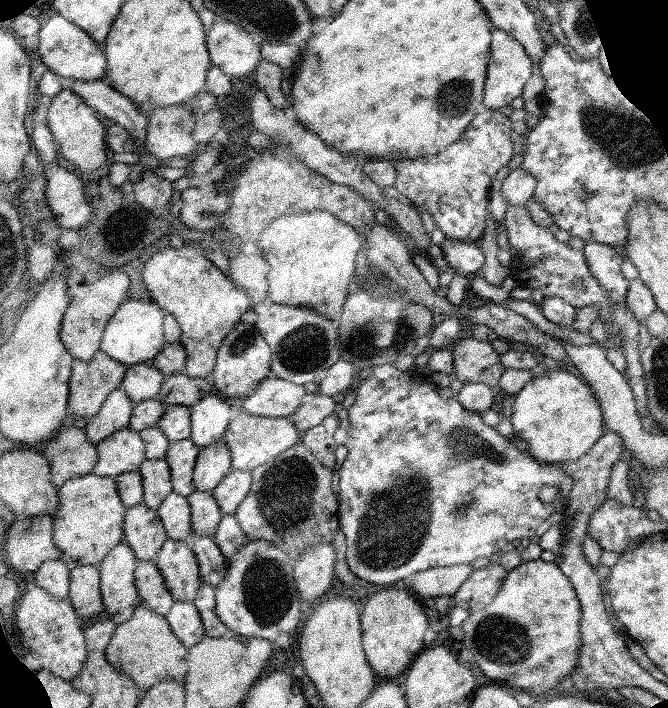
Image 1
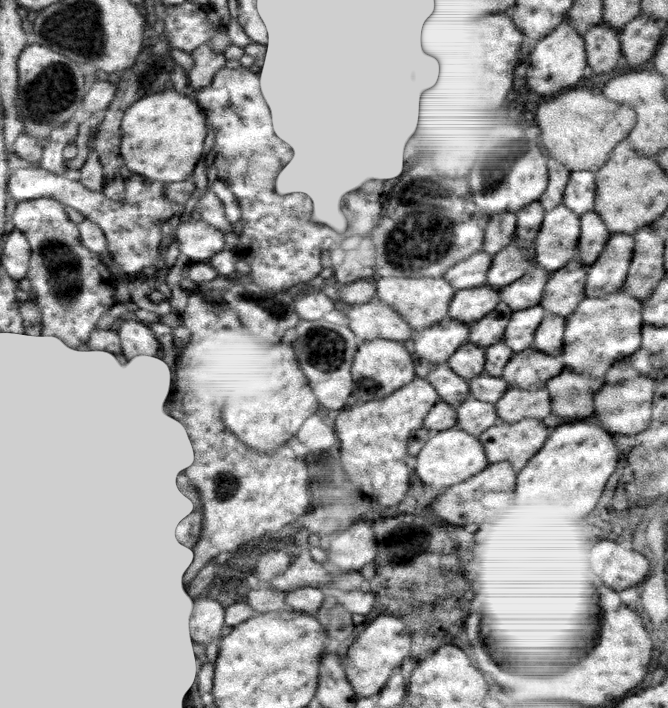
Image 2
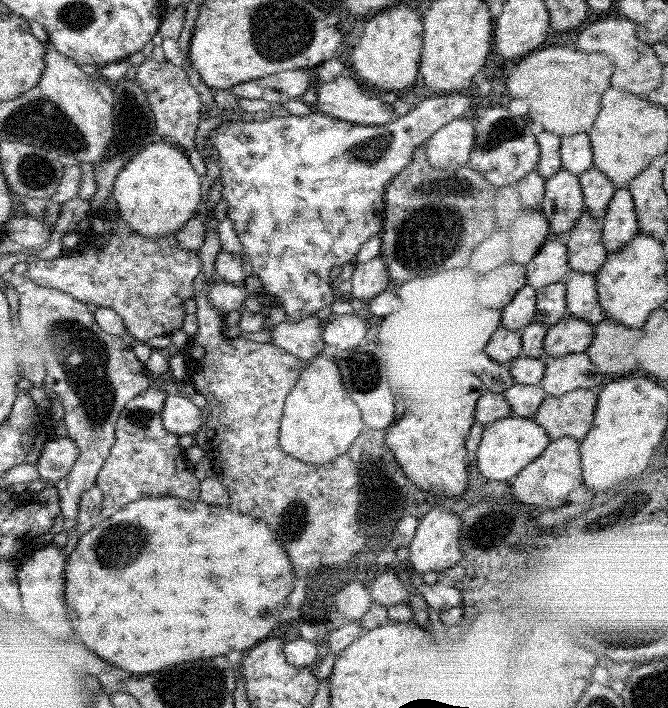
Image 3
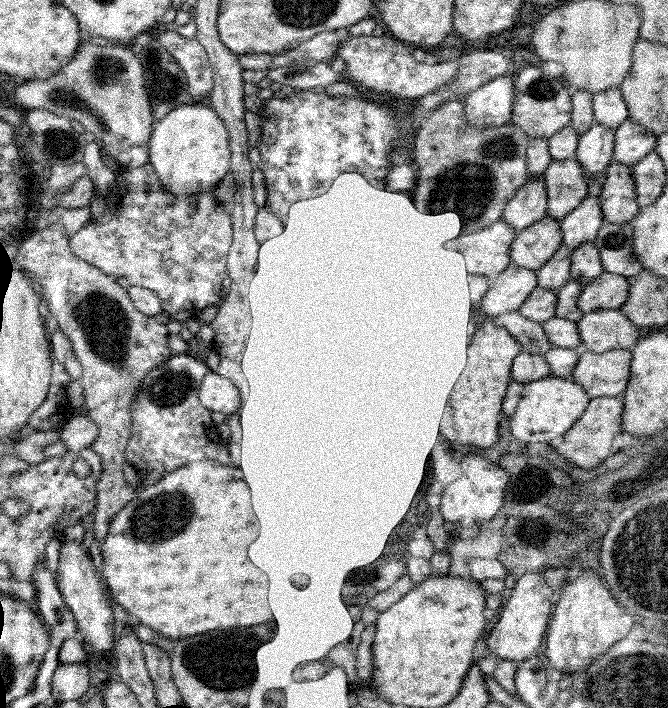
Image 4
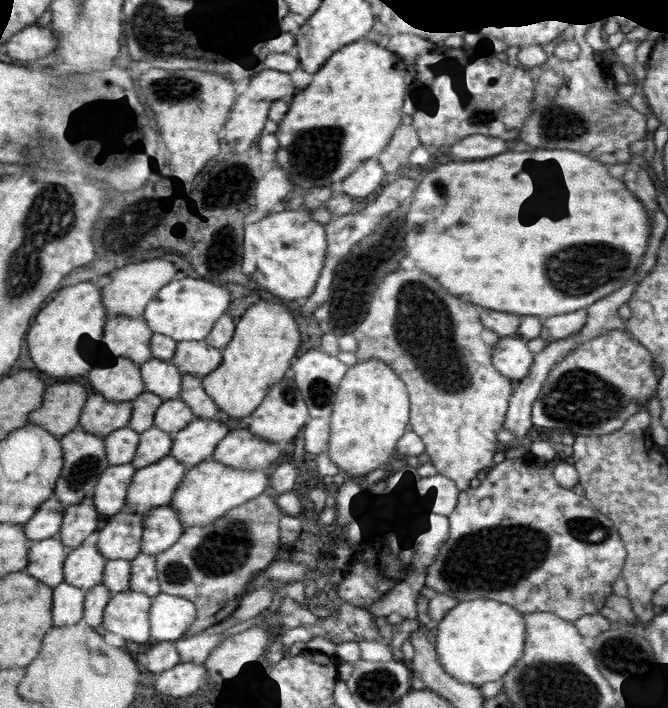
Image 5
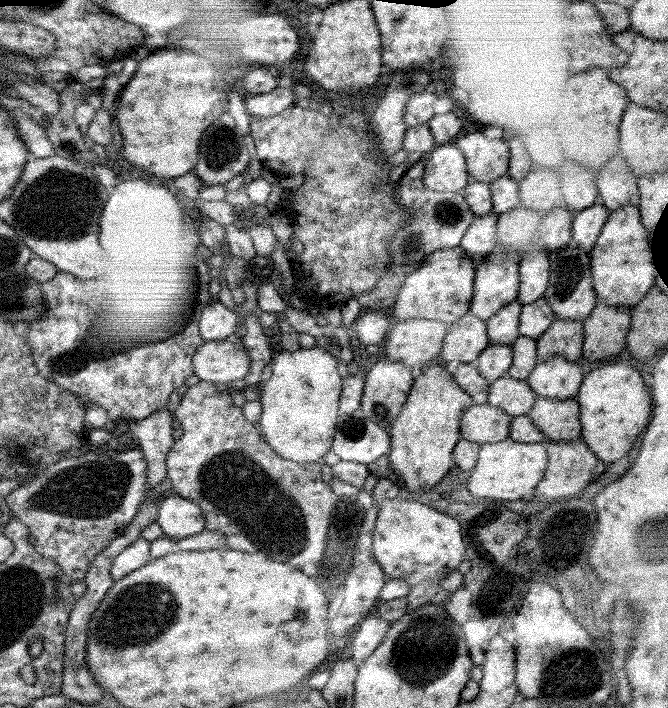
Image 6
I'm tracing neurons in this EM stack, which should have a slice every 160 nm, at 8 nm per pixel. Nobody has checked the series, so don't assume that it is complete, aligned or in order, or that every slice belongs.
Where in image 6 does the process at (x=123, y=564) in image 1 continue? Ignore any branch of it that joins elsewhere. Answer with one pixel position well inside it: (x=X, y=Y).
(x=586, y=225)

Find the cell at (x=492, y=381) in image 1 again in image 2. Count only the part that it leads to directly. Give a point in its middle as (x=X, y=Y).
(x=198, y=241)

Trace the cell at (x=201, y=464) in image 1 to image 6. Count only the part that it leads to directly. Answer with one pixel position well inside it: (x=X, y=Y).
(x=497, y=281)

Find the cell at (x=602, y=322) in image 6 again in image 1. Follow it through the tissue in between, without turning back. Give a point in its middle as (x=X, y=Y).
(x=70, y=455)

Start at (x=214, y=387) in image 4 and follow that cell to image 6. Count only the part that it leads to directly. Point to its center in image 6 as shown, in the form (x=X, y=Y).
(x=179, y=517)

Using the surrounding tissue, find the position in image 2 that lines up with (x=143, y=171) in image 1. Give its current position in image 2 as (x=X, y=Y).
(x=340, y=589)

